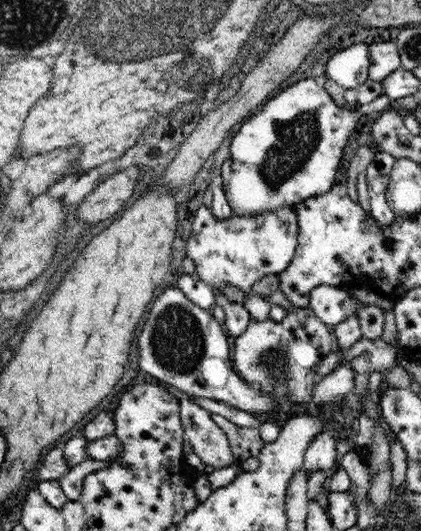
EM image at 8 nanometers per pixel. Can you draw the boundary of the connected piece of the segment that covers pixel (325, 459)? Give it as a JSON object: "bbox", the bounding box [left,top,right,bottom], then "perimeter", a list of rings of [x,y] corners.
{"bbox":[305,432,336,476],"perimeter":[[[323,432],[315,436],[305,452],[305,472],[310,476],[320,470],[329,472],[336,463],[336,438],[332,432]]]}

